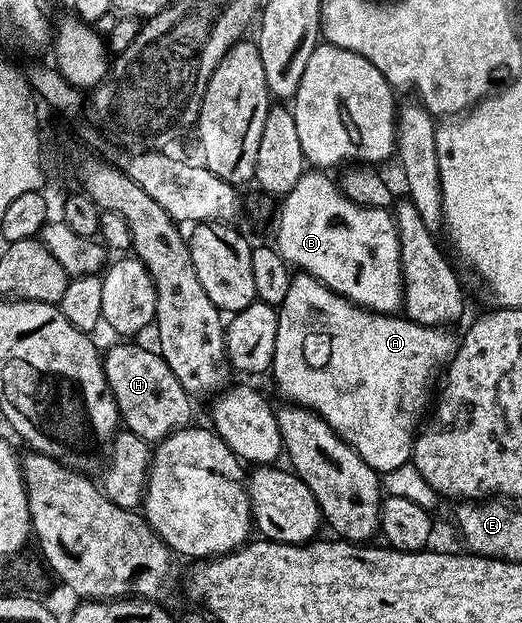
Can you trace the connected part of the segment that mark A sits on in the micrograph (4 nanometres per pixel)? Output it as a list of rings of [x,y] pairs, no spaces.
[[[302,271],[296,272],[290,278],[285,299],[277,308],[279,311],[277,340],[274,347],[271,376],[273,375],[278,391],[285,397],[283,399],[292,404],[300,405],[303,408],[312,409],[320,417],[323,417],[333,427],[335,433],[343,441],[353,446],[354,450],[361,455],[361,459],[368,463],[369,467],[373,467],[377,473],[381,475],[391,473],[397,467],[408,464],[411,458],[416,431],[420,426],[422,417],[430,406],[439,378],[444,374],[447,365],[456,353],[458,336],[456,334],[453,335],[451,333],[453,331],[444,326],[417,324],[403,315],[375,313],[370,309],[363,309],[345,299],[339,293],[334,292],[331,288],[325,287],[315,276],[309,276],[308,273]]]

